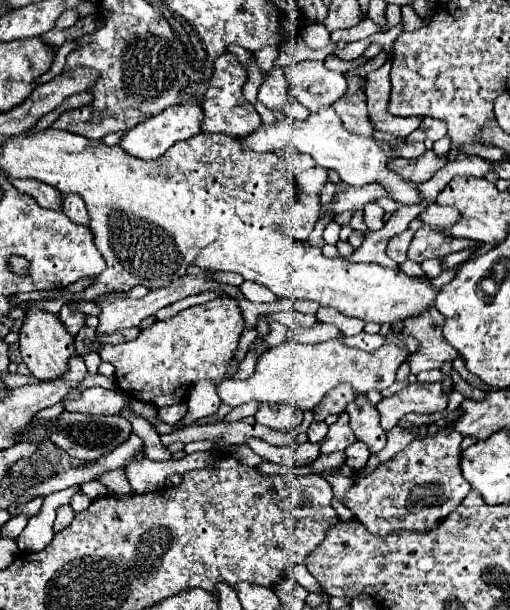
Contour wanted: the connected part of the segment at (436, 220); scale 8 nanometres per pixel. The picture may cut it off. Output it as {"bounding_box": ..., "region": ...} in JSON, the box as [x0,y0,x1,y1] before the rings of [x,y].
{"bounding_box":[241,107,461,231],"region":[[[323,107],[317,113],[309,113],[307,119],[295,121],[291,125],[283,123],[283,121],[277,121],[271,127],[269,125],[261,125],[259,131],[243,137],[241,143],[243,143],[243,147],[253,149],[253,151],[281,151],[287,145],[295,145],[301,153],[311,155],[317,161],[317,165],[321,165],[323,169],[337,171],[341,181],[351,185],[351,187],[363,187],[363,185],[369,185],[369,183],[377,183],[377,185],[381,185],[385,189],[387,197],[397,201],[399,205],[417,205],[417,203],[423,205],[425,209],[419,213],[417,219],[423,225],[427,225],[427,227],[445,231],[445,229],[453,227],[461,219],[461,213],[455,207],[447,207],[447,205],[437,205],[437,203],[425,201],[421,197],[419,185],[415,185],[411,181],[405,181],[403,177],[399,177],[397,173],[387,169],[389,155],[377,145],[377,141],[371,139],[371,137],[355,135],[349,129],[345,129],[333,107]]]}

